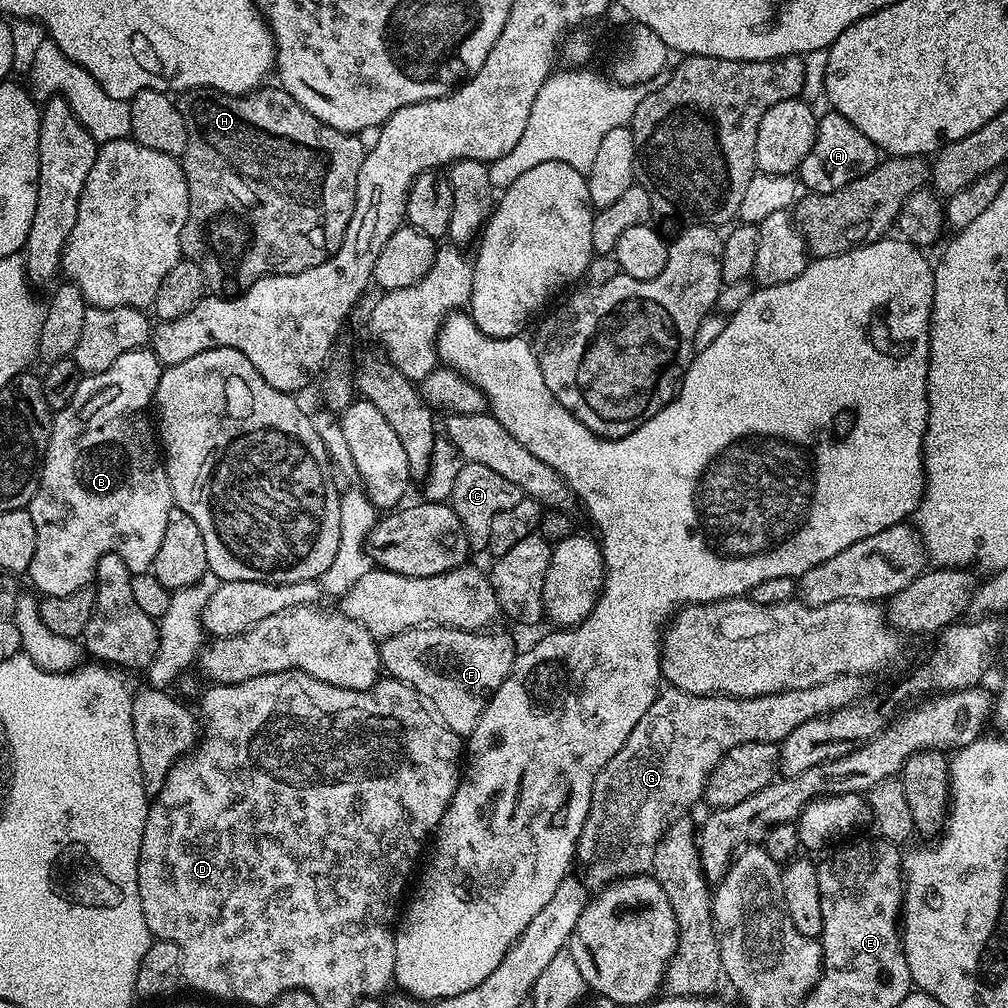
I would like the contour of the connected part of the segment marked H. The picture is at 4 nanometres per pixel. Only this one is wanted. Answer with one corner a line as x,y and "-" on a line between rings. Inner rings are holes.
261,86
255,92
247,94
229,94
215,90
189,90
175,97
176,109
182,114
182,122
186,122
188,145
182,157
184,177
188,183
188,224
182,226
180,250
183,259
194,262
198,270
202,270
205,289
209,293
225,298
240,295
247,285
258,282
264,276
289,276
298,274
307,268
322,266
340,249
346,230
350,226
350,218
356,205
356,187
358,174
362,170
365,150
356,134
339,132
336,128
326,126
318,118
310,115
283,87
268,88

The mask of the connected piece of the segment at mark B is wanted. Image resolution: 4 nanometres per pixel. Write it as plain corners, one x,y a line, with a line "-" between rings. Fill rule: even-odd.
135,348
133,352
122,354
122,358
118,358
118,362
114,362
114,366
101,372
85,375
81,379
72,401
60,412
55,413
52,433
48,439
48,448
44,451
44,462
40,469
40,484
36,487
36,493
30,505
36,545
34,546
34,558
30,562
26,576
27,579
32,579
37,593
44,596
57,596
58,594
70,594
79,588
89,587
93,583
98,562
107,552
118,553
126,562
128,569
134,574
151,569
154,558
158,554
158,546
162,546
162,534
166,534
166,518
170,518
170,510
174,507
168,471
164,469
162,452
158,447
158,436
154,431
153,421
150,419
150,409
156,398
156,387
160,381
161,371
162,365
155,352
144,348

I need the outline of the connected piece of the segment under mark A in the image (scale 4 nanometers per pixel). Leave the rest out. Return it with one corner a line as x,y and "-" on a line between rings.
828,110
825,116
821,115
816,122
816,137
814,146
810,146
810,154
800,164
798,180
804,184
809,193
833,192
850,182
854,178
862,178
870,170
874,170
878,163
878,149
854,122
842,118
835,110

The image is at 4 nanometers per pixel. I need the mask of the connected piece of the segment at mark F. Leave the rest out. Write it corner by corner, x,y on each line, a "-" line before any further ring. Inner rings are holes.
408,628
379,641
383,671
419,692
441,722
461,738
471,736
488,699
502,686
518,655
508,636
491,636
491,631
467,632
457,628

